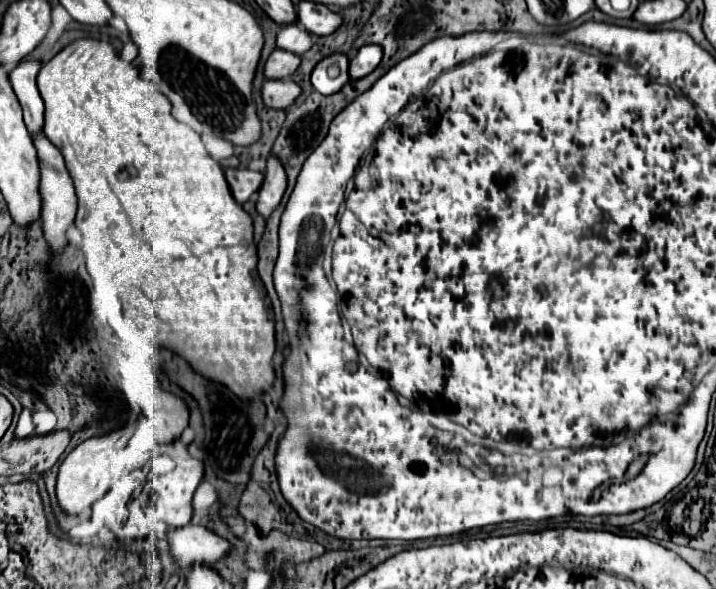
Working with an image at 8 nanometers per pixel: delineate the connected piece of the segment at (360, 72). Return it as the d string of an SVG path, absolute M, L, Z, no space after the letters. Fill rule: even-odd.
M364 45L358 49L356 57L350 61L350 77L362 79L368 73L372 73L382 59L382 47L380 45Z

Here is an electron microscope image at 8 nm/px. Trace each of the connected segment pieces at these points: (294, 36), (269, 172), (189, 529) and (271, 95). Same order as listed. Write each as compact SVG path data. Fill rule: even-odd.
M296 23L284 25L276 37L276 45L282 47L284 51L304 55L314 45L314 37L310 33L306 33L306 29L302 29Z
M272 155L264 169L264 183L258 191L258 195L260 195L258 211L264 217L268 217L278 207L278 203L286 191L286 185L288 185L288 179L286 179L284 165L280 163L280 159L276 155Z
M190 523L170 533L170 551L180 567L192 567L194 563L212 565L226 557L230 549L230 541L200 525Z
M268 79L262 87L262 99L272 109L290 107L300 97L300 93L302 93L300 85L294 83L292 79L278 79L278 81Z

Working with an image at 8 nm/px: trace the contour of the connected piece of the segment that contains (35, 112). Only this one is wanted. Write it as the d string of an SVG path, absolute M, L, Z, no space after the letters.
M22 61L12 73L10 83L12 89L24 109L24 123L30 131L30 135L38 135L44 127L44 101L36 87L36 75L40 71L38 61Z

